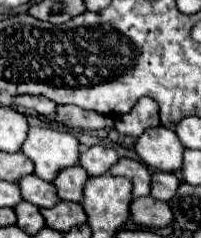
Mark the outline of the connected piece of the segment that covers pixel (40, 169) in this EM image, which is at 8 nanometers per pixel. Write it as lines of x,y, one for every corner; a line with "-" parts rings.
29,128
21,152
35,162
35,174
47,182
79,162
79,140
69,132
51,128

